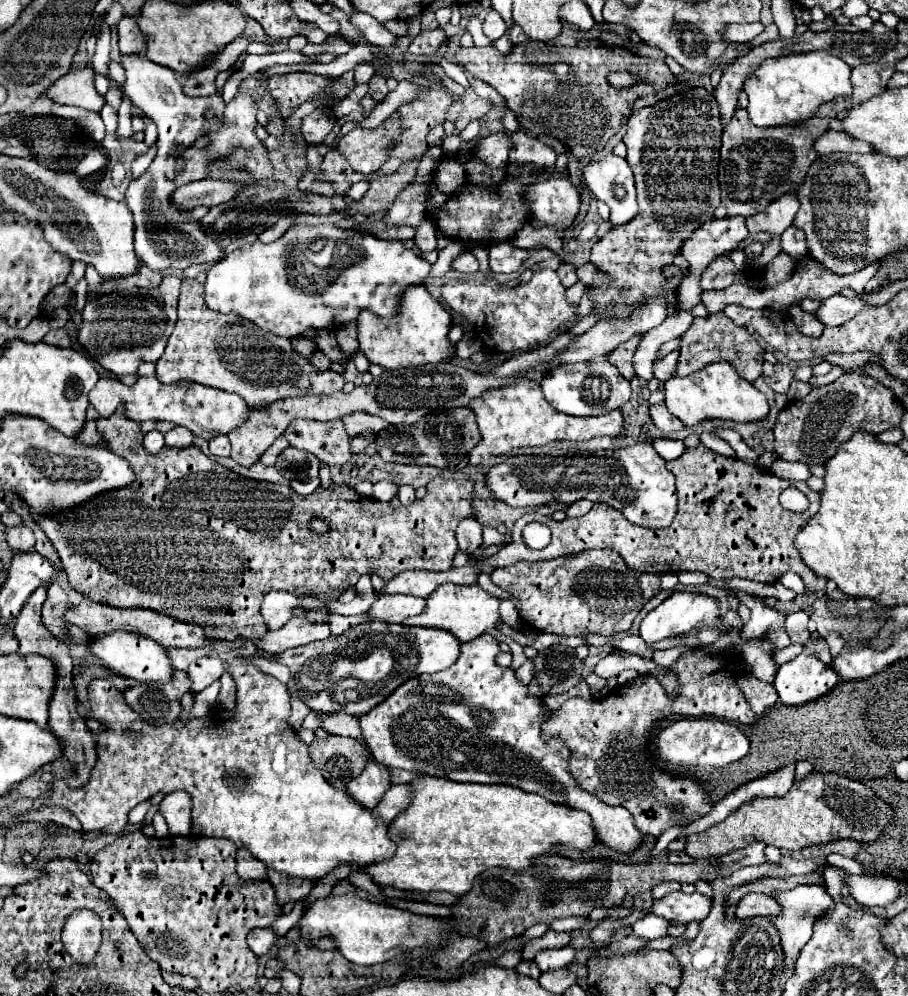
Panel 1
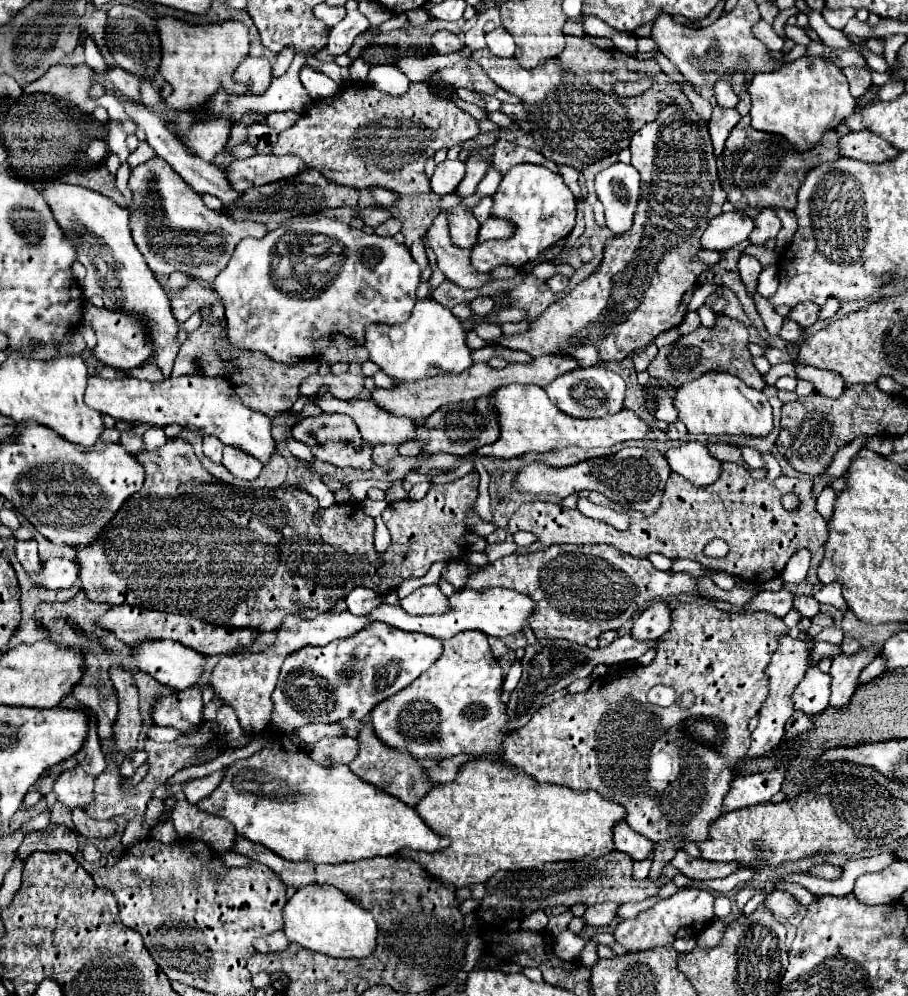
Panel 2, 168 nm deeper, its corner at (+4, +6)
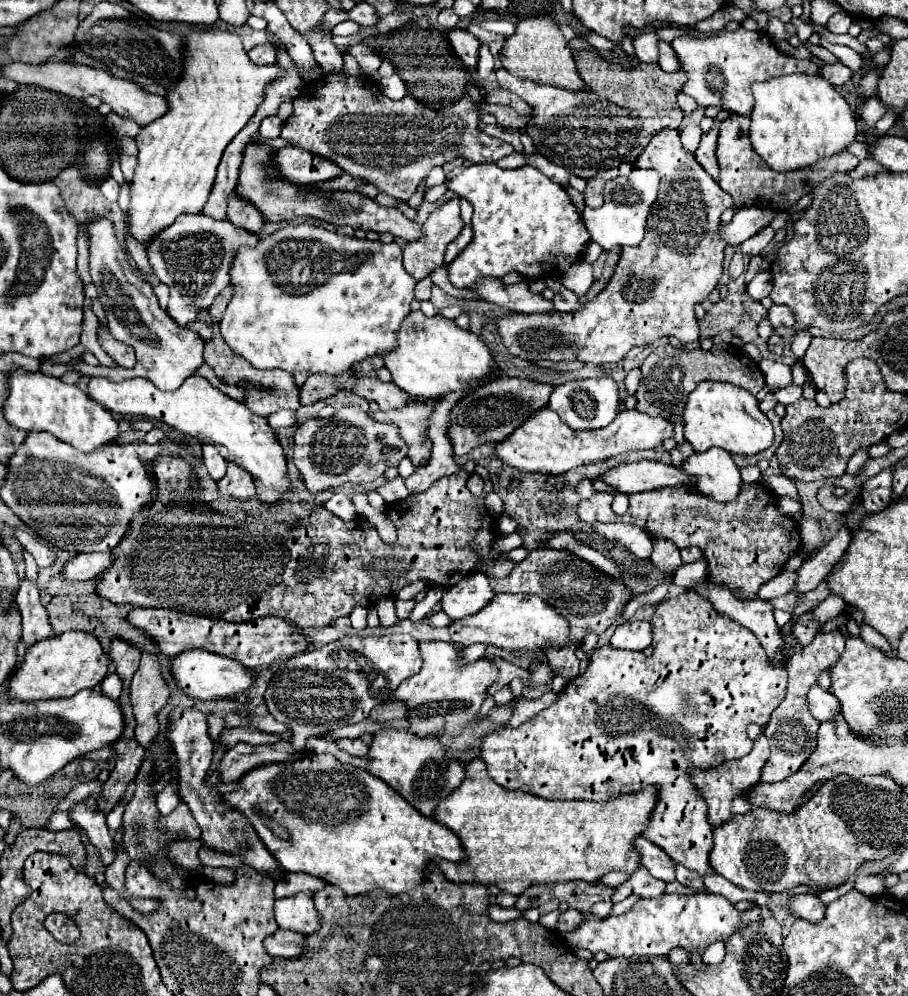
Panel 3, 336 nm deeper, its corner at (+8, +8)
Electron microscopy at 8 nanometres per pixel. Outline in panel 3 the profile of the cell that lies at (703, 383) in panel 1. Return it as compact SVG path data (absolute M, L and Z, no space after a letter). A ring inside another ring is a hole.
M700 383L688 397L684 411L686 441L696 453L704 453L710 447L720 447L732 455L752 457L766 451L774 443L774 429L770 419L758 409L758 401L752 393L730 383Z

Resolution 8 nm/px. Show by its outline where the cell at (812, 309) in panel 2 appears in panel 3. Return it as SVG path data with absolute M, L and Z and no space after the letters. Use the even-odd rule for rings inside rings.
M772 305L772 309L768 311L768 319L770 319L770 325L776 329L776 327L792 327L794 325L794 315L788 307L784 305Z

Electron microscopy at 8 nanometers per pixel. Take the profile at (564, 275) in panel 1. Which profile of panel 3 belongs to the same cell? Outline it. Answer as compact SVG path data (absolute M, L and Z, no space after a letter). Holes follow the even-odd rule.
M546 279L546 285L556 293L556 297L554 297L554 303L556 303L556 311L576 311L576 309L580 309L580 301L578 301L578 297L572 293L572 291L568 291L562 283L560 283L560 279Z

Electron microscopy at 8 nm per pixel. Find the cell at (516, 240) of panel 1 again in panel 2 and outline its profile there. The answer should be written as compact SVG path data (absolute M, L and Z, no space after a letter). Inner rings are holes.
M490 217L480 225L480 237L478 243L488 239L508 239L514 235L514 225L500 217Z

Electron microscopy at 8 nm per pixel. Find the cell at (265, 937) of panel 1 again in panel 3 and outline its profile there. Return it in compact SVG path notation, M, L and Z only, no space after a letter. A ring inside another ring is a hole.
M278 929L274 935L264 939L264 949L272 957L282 957L282 959L298 959L302 957L308 947L306 947L306 935L296 933L296 931L284 931Z

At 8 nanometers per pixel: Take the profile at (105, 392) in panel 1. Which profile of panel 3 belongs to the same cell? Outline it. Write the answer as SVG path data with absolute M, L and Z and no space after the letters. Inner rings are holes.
M192 375L176 391L160 391L152 381L142 377L120 383L114 383L106 377L92 377L88 383L88 393L96 403L120 417L158 419L196 439L198 443L218 447L226 461L240 465L256 479L256 499L260 503L274 507L280 501L290 499L288 493L292 491L292 483L288 479L286 455L266 419L254 415L244 403L238 403L212 387L204 377Z

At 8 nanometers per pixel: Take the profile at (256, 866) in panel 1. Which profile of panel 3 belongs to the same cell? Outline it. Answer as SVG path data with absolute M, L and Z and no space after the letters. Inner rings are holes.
M144 759L136 776L136 793L132 799L140 799L140 801L130 801L126 805L126 811L124 811L124 821L126 823L134 823L134 821L142 821L142 833L138 837L134 837L132 831L124 831L124 849L116 849L116 859L110 867L106 867L106 883L116 889L120 893L120 897L128 899L130 905L138 911L138 913L154 913L156 911L156 899L142 899L142 897L128 897L128 893L124 891L124 873L126 873L126 867L130 861L140 861L142 865L152 865L154 869L154 877L158 879L164 879L168 881L168 885L172 885L172 889L176 891L184 891L184 869L178 867L178 865L168 865L168 855L166 855L166 847L172 843L172 841L180 841L180 839L198 839L200 837L200 827L196 823L196 819L192 817L188 805L178 805L170 815L160 815L156 807L156 797L152 794L153 778L151 777L151 771L153 770L153 764L150 759Z

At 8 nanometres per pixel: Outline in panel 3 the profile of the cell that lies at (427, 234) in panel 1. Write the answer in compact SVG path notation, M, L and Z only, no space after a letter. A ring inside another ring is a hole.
M458 199L436 207L422 227L424 237L420 241L406 243L404 247L404 269L414 279L424 279L434 267L442 265L446 245L462 231L464 223L460 219Z

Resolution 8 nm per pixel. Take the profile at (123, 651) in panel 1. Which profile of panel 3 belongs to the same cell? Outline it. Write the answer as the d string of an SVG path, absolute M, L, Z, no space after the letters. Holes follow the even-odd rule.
M192 649L182 655L176 655L172 659L172 675L180 689L184 689L186 695L192 699L236 699L248 691L248 687L254 685L254 673L258 669L244 669L238 661L232 661L228 657L220 657L216 653Z

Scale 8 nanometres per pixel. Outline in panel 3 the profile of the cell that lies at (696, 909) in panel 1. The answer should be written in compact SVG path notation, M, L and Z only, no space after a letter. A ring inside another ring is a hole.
M694 893L694 895L660 895L654 899L638 899L630 911L618 915L618 917L608 917L608 919L588 919L584 921L584 925L580 929L576 929L574 933L566 935L566 941L572 949L588 949L592 953L606 953L610 959L616 957L624 957L624 959L634 959L634 957L668 957L670 951L674 947L682 947L684 951L692 953L704 953L704 949L708 945L712 945L714 941L728 941L728 937L732 937L732 933L736 933L738 929L748 927L750 923L760 923L760 907L754 905L752 909L746 911L738 911L726 897L722 895L712 895L712 893Z

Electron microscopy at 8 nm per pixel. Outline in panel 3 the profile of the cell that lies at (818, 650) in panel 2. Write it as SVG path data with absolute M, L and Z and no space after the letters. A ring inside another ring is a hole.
M840 629L818 631L814 635L814 639L802 647L800 653L790 655L788 661L784 663L784 669L790 675L788 693L786 693L786 699L782 701L782 705L772 713L770 723L764 727L764 735L770 741L770 759L762 767L762 777L760 777L762 781L776 783L776 781L782 781L784 777L792 775L816 747L816 733L818 733L820 723L810 715L806 695L808 695L808 689L818 683L818 677L822 675L822 671L826 671L840 657L842 651L844 651L844 635L840 633Z

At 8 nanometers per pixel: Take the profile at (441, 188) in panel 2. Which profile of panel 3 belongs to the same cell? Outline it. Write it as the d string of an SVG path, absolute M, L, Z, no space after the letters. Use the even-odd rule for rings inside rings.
M494 163L470 165L464 167L460 175L446 181L446 185L474 207L474 237L448 265L448 277L454 287L470 289L484 277L502 279L512 271L524 279L558 279L568 267L582 259L590 241L584 219L566 189L550 181L536 167L500 169Z

